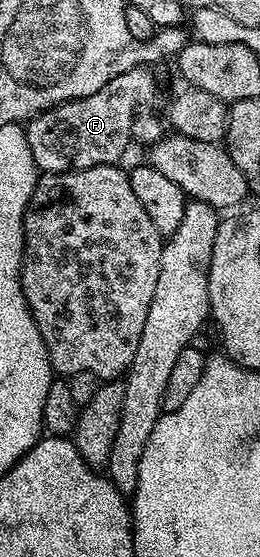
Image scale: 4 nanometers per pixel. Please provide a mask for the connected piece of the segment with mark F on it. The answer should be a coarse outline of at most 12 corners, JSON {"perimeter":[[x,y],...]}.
{"perimeter":[[129,69],[25,127],[41,173],[119,163],[158,82]]}

